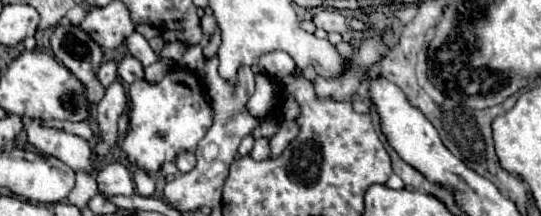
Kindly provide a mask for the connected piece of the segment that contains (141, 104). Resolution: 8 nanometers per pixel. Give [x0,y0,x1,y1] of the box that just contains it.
[121,68,213,174]

